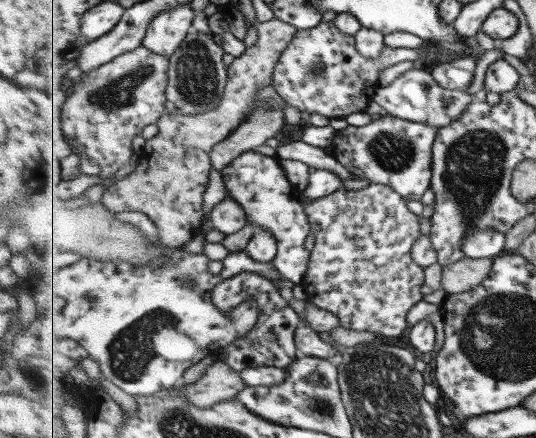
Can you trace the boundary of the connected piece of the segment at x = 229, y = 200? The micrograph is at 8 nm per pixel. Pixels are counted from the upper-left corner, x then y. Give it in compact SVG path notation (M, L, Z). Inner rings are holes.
M229 195L214 206L210 216L213 228L225 235L235 234L247 226L247 210Z

